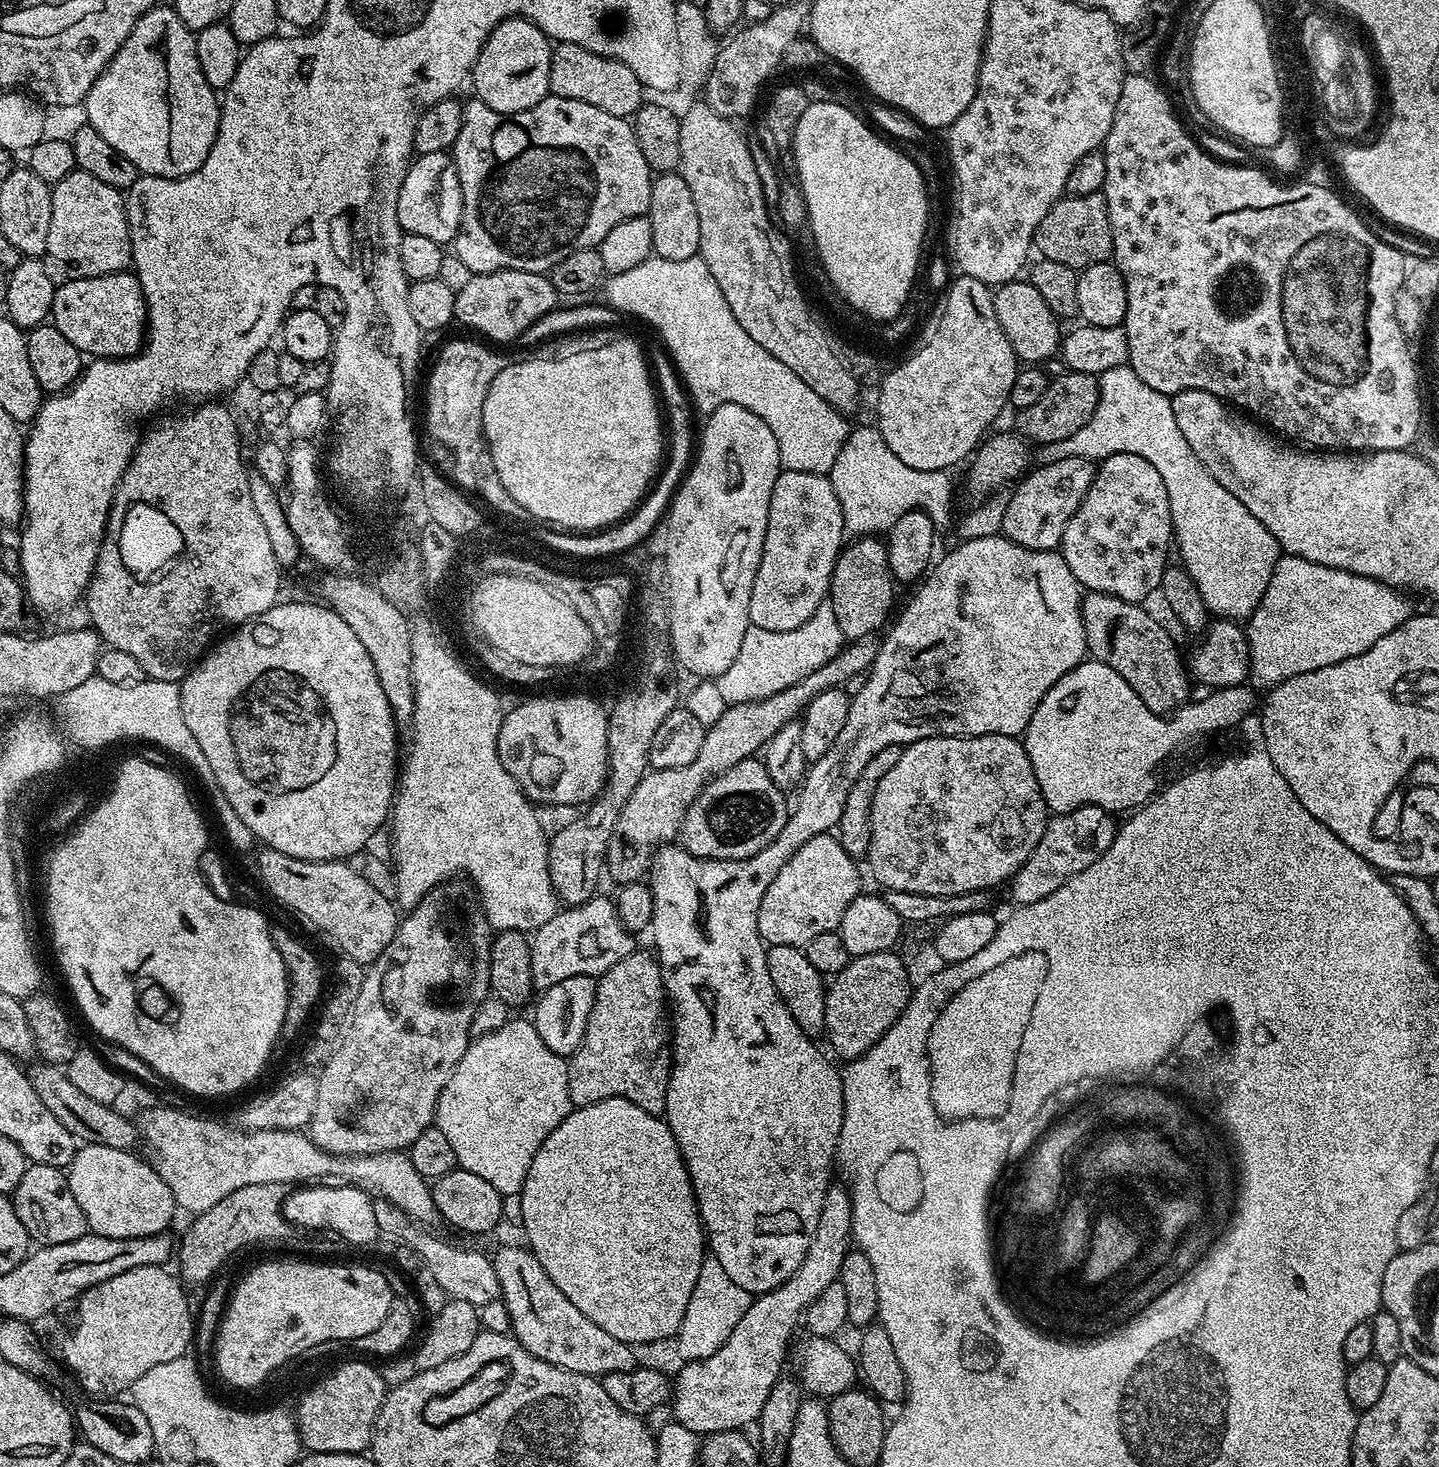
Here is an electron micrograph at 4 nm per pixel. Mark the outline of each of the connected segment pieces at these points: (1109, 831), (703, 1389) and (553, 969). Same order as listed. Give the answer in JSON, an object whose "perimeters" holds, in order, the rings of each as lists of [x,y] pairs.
{"perimeters":[[[[1085,804],[1072,812],[1061,812],[1053,815],[1048,821],[1042,838],[1038,838],[1038,846],[1026,858],[1026,862],[1013,874],[1010,881],[1013,905],[1019,906],[1038,902],[1038,898],[1046,898],[1046,894],[1054,894],[1062,882],[1070,882],[1074,874],[1086,870],[1090,862],[1094,862],[1114,842],[1118,831],[1118,820],[1113,813],[1104,808],[1095,808]]],[[[836,1182],[829,1187],[822,1214],[818,1214],[818,1230],[810,1238],[810,1250],[806,1250],[806,1258],[794,1274],[786,1282],[773,1287],[771,1292],[757,1295],[752,1304],[742,1314],[742,1322],[730,1334],[730,1338],[722,1346],[722,1350],[714,1350],[710,1358],[687,1361],[673,1379],[670,1394],[670,1409],[674,1414],[675,1423],[685,1426],[697,1436],[709,1436],[716,1432],[734,1432],[747,1429],[747,1424],[755,1425],[762,1414],[762,1406],[766,1406],[766,1398],[770,1398],[770,1390],[776,1385],[785,1371],[784,1359],[789,1359],[788,1339],[796,1328],[796,1323],[801,1323],[803,1314],[826,1290],[826,1286],[837,1283],[842,1270],[842,1262],[846,1254],[853,1247],[852,1238],[852,1194],[843,1183]]],[[[596,894],[576,907],[564,906],[556,911],[554,918],[531,933],[530,974],[533,989],[543,990],[575,976],[599,978],[614,962],[637,951],[633,933],[618,918],[615,899]]]]}

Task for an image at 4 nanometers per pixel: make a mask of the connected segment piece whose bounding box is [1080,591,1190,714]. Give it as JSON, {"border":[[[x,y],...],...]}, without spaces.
{"border":[[[1085,591],[1080,609],[1088,652],[1091,659],[1101,660],[1118,670],[1150,710],[1171,714],[1190,699],[1190,672],[1171,634],[1144,607],[1143,603],[1131,604],[1110,594]]]}

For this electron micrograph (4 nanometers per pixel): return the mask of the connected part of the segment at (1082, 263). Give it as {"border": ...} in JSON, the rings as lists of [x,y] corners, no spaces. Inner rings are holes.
{"border":[[[1091,192],[1085,196],[1065,195],[1038,222],[1034,241],[1035,251],[1045,260],[1062,262],[1077,270],[1089,268],[1095,264],[1106,264],[1112,260],[1112,231],[1108,207],[1100,192]]]}

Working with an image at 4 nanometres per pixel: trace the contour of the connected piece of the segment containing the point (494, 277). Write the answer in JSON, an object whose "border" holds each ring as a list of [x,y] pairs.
{"border":[[[498,270],[474,274],[463,290],[456,292],[454,317],[481,337],[492,340],[519,341],[523,332],[543,315],[558,307],[558,293],[551,279],[542,272]]]}

